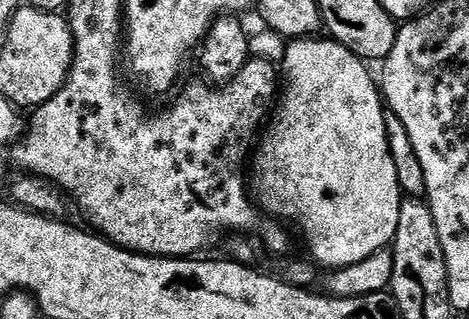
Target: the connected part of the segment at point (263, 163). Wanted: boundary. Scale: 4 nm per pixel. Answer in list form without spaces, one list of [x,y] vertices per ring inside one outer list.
[[[318,36],[305,37],[287,46],[281,62],[281,92],[249,165],[249,189],[254,200],[275,216],[272,218],[296,221],[312,253],[308,254],[320,266],[333,270],[361,263],[361,259],[390,246],[405,194],[399,186],[397,167],[393,167],[393,155],[389,155],[385,102],[376,78],[374,81],[365,62],[341,42],[319,40]]]

